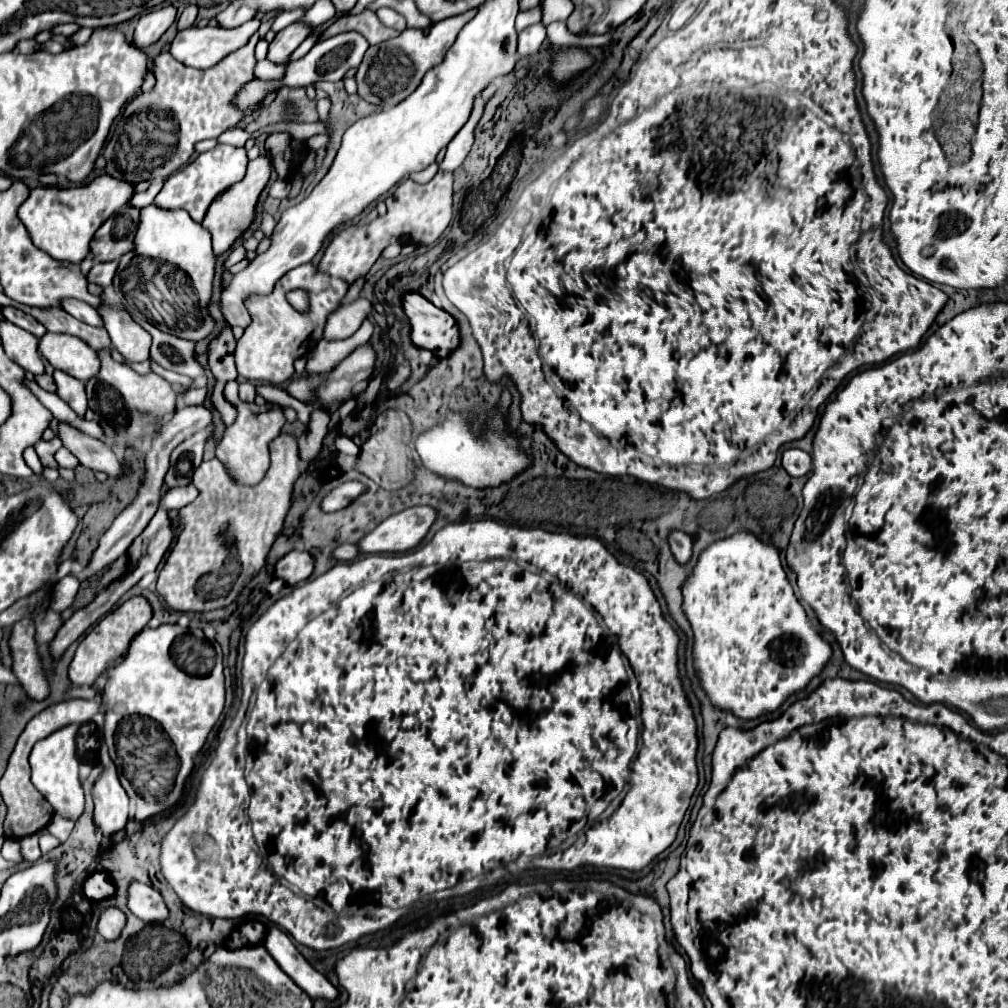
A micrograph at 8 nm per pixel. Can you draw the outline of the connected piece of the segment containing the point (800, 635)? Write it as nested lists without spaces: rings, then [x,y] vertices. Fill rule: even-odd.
[[[746,531],[704,549],[698,557],[696,571],[686,581],[682,593],[684,611],[694,629],[694,667],[698,679],[712,705],[730,709],[740,719],[756,719],[762,713],[774,711],[790,693],[804,689],[832,655],[830,645],[808,623],[808,617],[786,579],[778,551],[760,543]]]

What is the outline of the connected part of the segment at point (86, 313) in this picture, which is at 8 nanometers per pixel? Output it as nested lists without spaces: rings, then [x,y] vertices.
[[[66,299],[66,301],[62,301],[62,307],[66,313],[70,313],[72,317],[76,317],[76,319],[80,319],[92,327],[104,327],[100,313],[94,307],[90,307],[88,303],[82,303],[76,299]]]

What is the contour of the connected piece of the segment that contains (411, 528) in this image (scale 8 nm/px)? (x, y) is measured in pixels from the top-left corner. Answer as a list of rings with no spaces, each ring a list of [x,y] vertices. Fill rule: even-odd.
[[[410,507],[382,521],[370,535],[360,539],[360,551],[370,553],[406,553],[420,545],[434,525],[438,511],[432,507]]]

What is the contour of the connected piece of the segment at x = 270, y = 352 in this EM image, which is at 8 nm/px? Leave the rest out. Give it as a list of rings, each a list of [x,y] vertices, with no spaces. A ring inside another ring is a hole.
[[[308,263],[296,267],[294,271],[288,271],[282,279],[278,279],[270,295],[246,297],[246,307],[250,311],[252,323],[246,327],[244,335],[236,343],[234,357],[238,375],[246,381],[262,381],[272,385],[286,383],[294,375],[294,361],[304,353],[312,351],[316,343],[322,339],[326,317],[338,309],[348,287],[350,285],[344,279],[334,279],[324,271],[318,271],[318,265]],[[294,289],[302,289],[308,293],[310,303],[306,311],[296,311],[288,303],[286,293]]]

